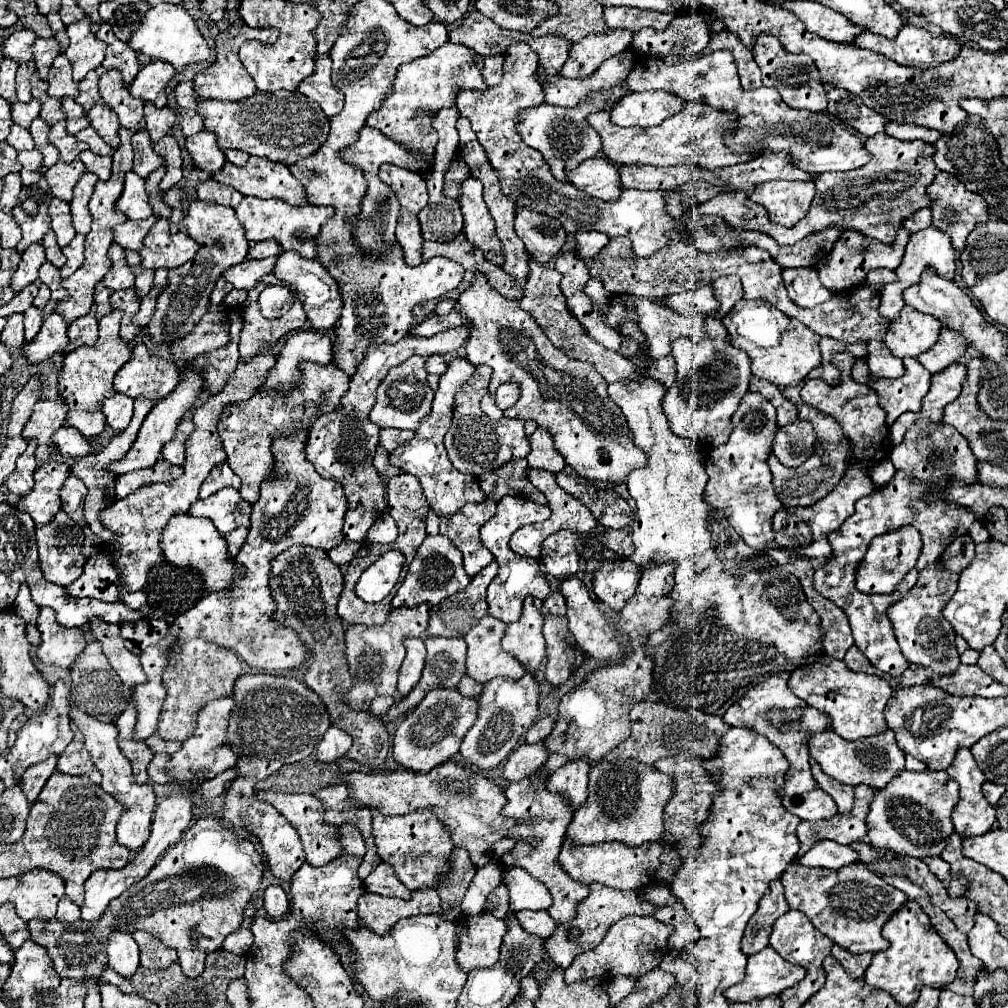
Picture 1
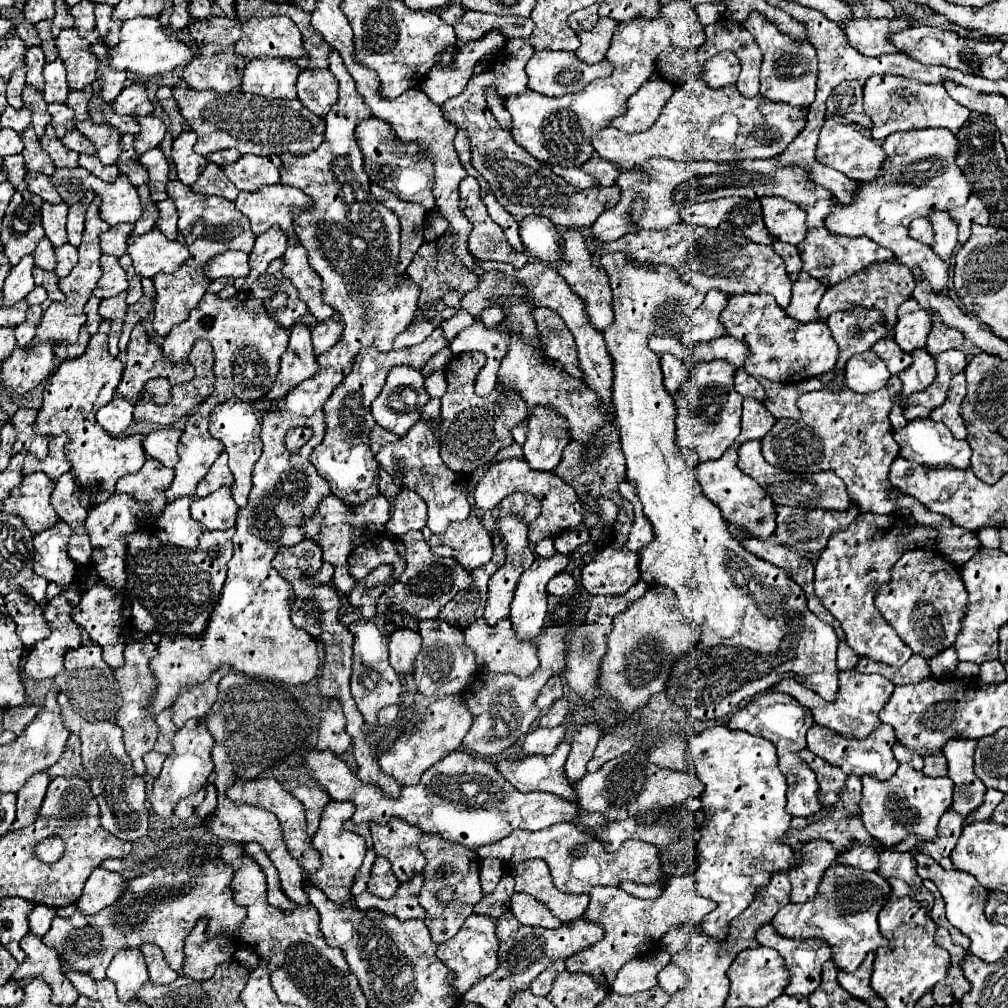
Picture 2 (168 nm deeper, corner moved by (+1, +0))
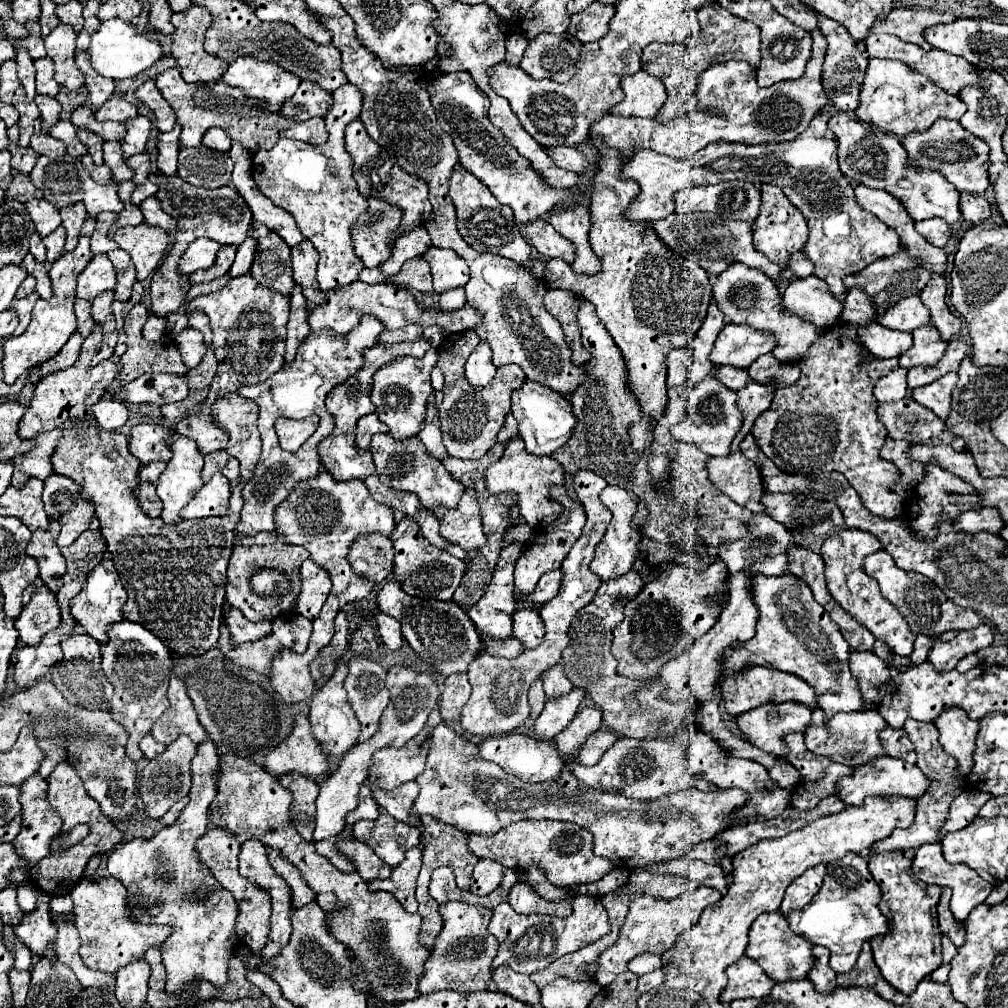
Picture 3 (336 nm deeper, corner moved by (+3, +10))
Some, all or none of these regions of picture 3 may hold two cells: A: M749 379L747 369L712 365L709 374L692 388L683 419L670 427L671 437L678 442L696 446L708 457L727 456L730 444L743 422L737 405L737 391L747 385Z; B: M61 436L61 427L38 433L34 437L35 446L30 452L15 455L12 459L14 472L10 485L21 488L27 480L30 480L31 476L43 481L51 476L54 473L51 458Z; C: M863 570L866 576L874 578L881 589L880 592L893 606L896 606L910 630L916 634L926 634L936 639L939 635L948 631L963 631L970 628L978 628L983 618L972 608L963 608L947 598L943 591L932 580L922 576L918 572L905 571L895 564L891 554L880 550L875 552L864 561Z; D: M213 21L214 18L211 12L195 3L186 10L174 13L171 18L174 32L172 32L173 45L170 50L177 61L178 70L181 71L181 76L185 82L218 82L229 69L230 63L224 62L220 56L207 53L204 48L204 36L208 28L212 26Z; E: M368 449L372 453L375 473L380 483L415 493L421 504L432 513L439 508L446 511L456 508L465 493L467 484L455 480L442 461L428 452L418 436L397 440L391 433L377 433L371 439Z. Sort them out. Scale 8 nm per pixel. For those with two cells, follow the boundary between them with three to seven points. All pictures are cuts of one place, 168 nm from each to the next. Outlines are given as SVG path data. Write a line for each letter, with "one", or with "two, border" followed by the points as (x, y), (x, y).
A: two, border (720, 367), (715, 372), (716, 377), (726, 387), (736, 391)
B: one
C: one
D: one
E: one

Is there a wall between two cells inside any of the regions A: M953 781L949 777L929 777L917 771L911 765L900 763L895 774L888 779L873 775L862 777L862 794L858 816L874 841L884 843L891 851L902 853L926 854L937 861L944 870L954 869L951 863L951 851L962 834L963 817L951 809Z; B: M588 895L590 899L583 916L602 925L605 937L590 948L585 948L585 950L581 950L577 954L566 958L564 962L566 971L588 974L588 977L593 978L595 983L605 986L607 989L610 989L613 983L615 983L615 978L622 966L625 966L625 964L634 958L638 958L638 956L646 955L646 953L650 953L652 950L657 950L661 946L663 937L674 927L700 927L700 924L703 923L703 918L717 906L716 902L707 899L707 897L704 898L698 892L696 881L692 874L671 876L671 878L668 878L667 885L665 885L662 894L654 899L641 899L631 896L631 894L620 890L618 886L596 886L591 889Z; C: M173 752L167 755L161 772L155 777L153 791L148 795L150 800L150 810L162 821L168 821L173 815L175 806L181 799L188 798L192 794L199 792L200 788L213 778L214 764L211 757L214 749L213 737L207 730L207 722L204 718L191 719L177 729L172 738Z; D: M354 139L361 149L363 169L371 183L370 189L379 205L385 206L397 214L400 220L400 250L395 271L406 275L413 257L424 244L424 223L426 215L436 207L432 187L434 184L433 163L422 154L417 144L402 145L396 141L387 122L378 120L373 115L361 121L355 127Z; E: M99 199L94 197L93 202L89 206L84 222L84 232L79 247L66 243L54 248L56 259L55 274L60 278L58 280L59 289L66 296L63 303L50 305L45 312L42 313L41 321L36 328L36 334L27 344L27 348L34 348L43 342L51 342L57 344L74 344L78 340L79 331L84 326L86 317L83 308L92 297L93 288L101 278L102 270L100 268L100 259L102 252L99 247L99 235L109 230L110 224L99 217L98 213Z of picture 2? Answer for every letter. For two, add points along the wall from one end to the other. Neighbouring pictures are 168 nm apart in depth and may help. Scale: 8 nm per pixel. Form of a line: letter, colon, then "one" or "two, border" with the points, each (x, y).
A: two, border (949, 806), (938, 819), (936, 833), (931, 838), (920, 838), (910, 834), (887, 847)
B: one
C: one
D: two, border (371, 184), (379, 185), (402, 200), (415, 202), (427, 213)
E: two, border (77, 247), (77, 261), (69, 273), (60, 279)

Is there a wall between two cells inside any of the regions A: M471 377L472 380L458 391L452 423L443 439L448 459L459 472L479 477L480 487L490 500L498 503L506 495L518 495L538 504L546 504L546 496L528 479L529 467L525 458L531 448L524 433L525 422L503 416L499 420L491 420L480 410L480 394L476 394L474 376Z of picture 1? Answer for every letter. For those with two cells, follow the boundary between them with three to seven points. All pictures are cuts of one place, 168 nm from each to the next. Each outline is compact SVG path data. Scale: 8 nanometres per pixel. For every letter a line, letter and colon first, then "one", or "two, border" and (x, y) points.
A: two, border (524, 459), (513, 459), (478, 476)

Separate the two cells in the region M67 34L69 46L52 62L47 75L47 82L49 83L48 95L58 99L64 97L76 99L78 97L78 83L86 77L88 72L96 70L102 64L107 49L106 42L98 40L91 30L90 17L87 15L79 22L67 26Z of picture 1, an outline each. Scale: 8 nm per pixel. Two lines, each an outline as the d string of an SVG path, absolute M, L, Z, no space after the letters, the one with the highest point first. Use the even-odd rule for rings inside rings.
M90 17L67 26L69 46L63 51L73 69L73 79L77 83L86 77L88 72L96 70L104 61L107 44L98 40L91 30Z
M63 53L59 54L52 62L50 71L47 75L49 83L48 95L54 98L74 98L79 94L78 83L73 79L73 69L68 57Z

